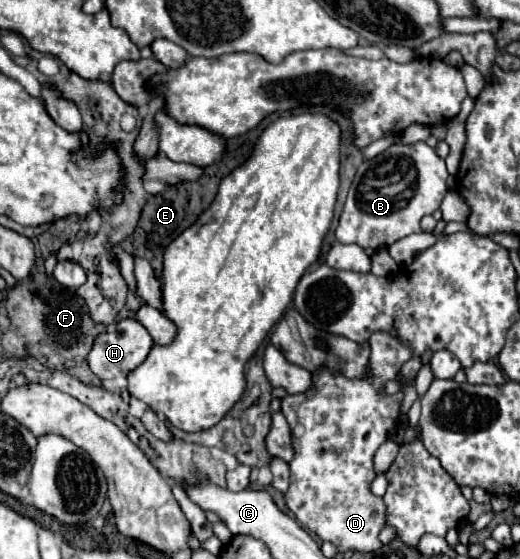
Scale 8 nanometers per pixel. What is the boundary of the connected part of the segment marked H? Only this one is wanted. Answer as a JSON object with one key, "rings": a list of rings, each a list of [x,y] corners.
{"rings":[[[123,319],[117,323],[115,331],[97,335],[97,339],[93,341],[93,347],[87,355],[87,365],[101,381],[109,381],[119,375],[127,375],[137,365],[141,365],[145,361],[145,357],[149,355],[151,347],[153,347],[151,335],[147,335],[147,331],[143,331],[143,327],[139,327],[139,323],[135,323],[135,319]]]}

